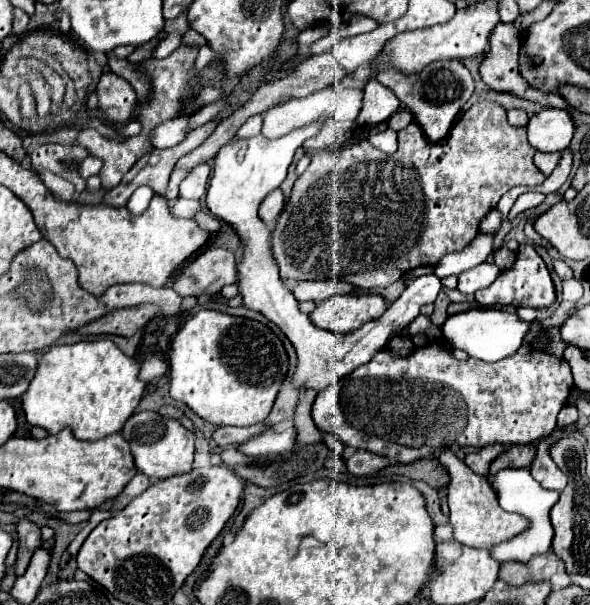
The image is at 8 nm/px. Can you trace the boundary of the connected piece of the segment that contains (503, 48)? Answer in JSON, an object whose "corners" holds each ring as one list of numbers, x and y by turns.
{"corners":[[498,23,496,29,488,37,488,49,486,49,484,59,480,63,480,69,478,69,484,85,488,85,494,91,506,91,506,93,514,93,514,95,520,95,530,101,538,101,544,107,568,109,568,103,564,103,564,99,558,93,542,93,540,89,532,89,526,85,526,81,520,77,518,67,516,67,518,51,520,51,520,31,516,29,516,25,514,23]]}

